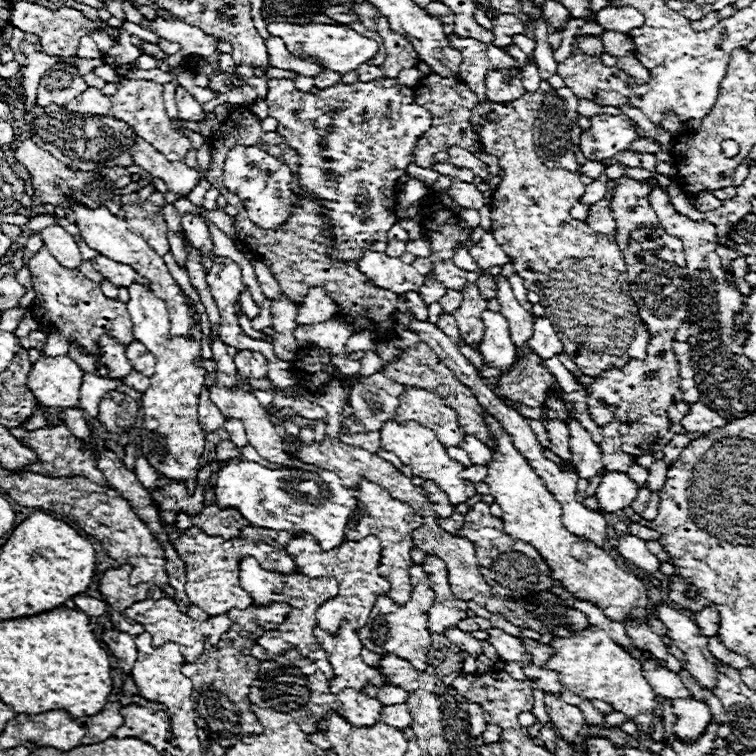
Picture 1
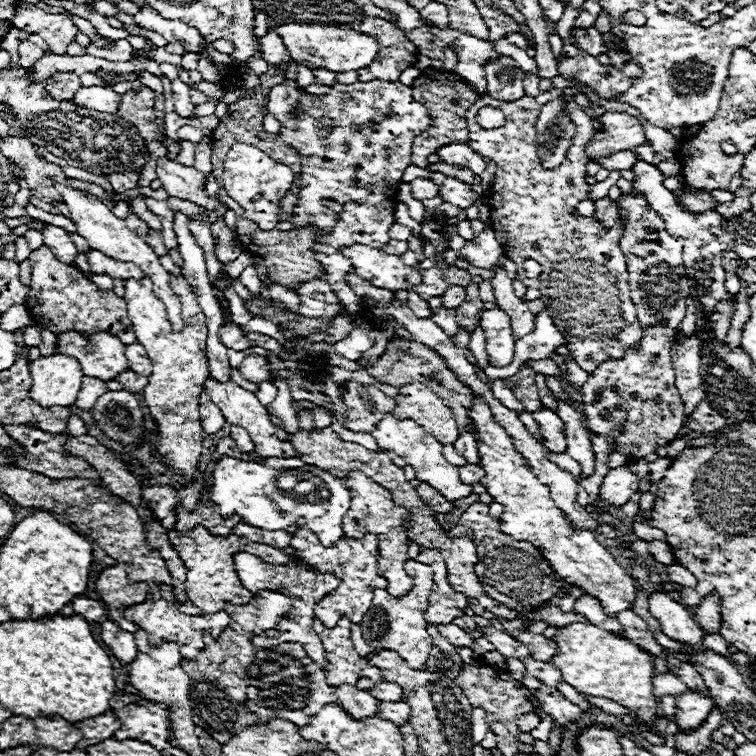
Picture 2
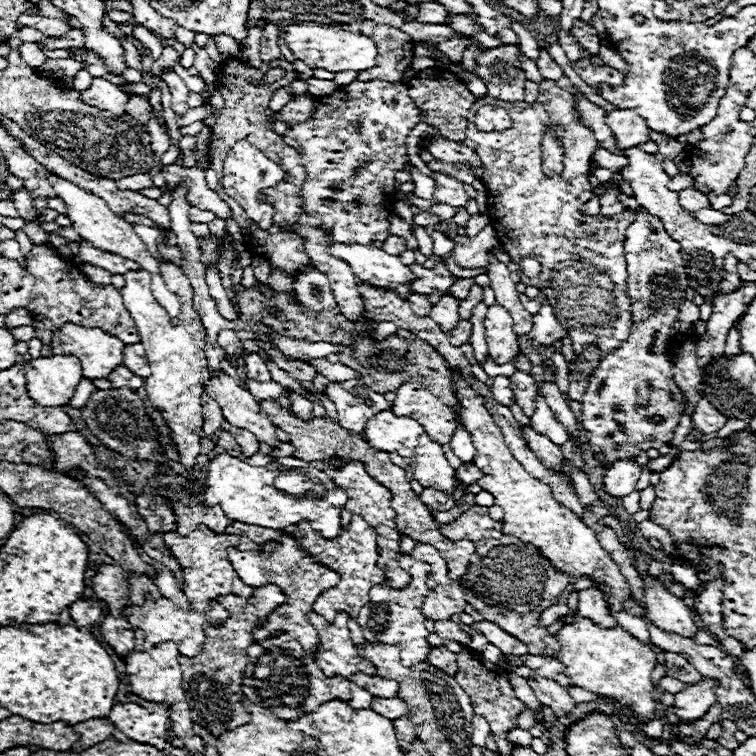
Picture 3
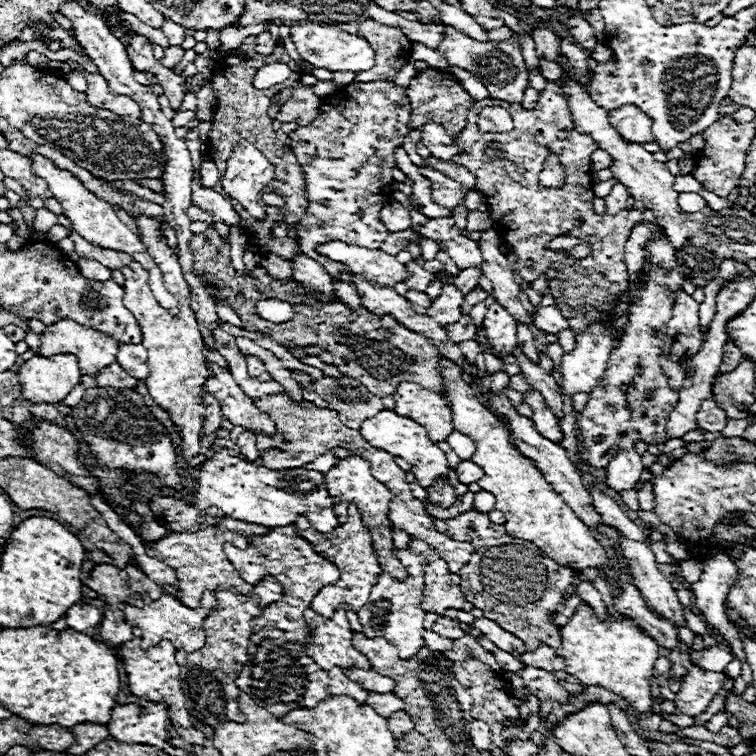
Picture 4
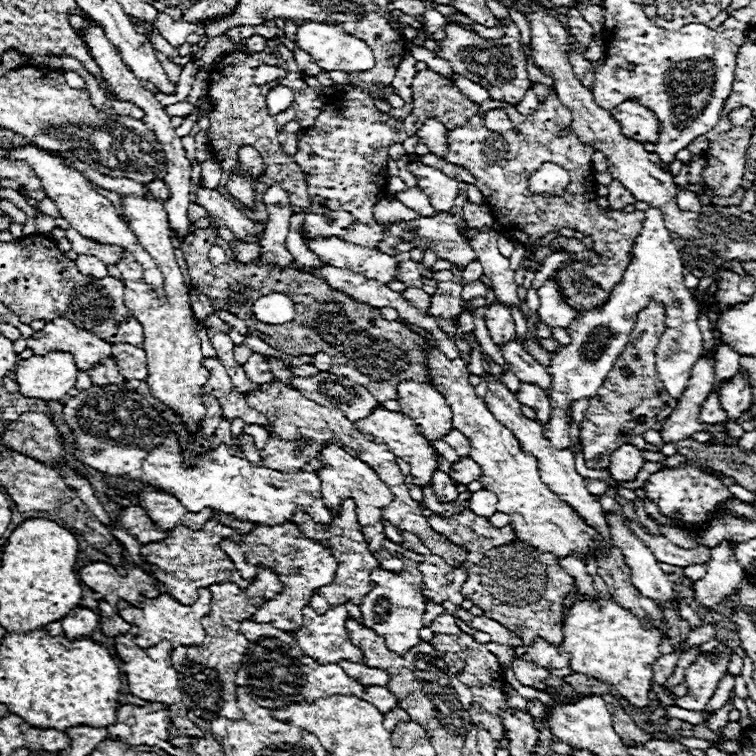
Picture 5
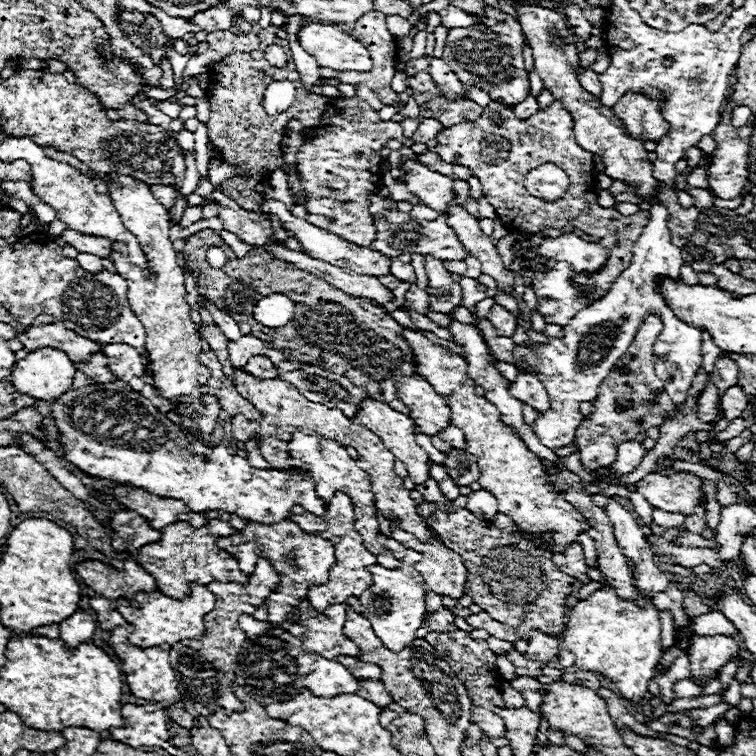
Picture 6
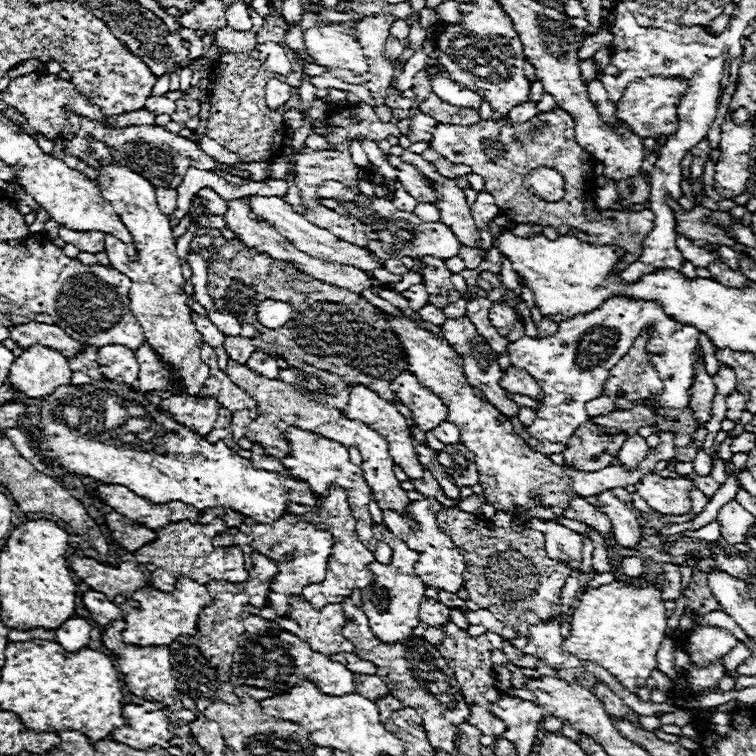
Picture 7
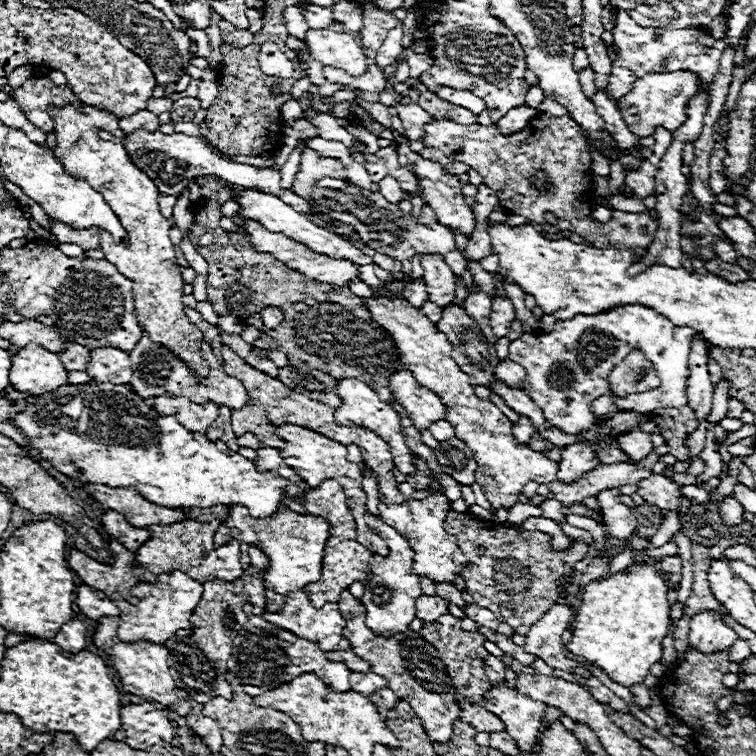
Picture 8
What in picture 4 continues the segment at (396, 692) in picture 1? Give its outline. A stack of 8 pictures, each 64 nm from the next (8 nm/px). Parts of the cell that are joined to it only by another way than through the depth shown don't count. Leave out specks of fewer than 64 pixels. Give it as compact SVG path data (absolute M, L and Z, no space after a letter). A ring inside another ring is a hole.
M348 668L346 676L352 676L350 680L356 680L360 686L368 688L370 692L392 692L394 680L388 676L382 676L374 670L362 670L362 668Z

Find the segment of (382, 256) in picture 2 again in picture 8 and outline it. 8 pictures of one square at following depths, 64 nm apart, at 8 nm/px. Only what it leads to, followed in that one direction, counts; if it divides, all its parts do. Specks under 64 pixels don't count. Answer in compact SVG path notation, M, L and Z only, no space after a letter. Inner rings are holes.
M244 190L244 192L236 198L236 202L242 206L242 212L244 212L246 218L260 222L264 228L268 228L268 230L272 230L272 232L282 232L282 234L286 234L288 238L300 240L302 244L306 244L308 248L312 248L312 252L326 254L326 256L338 256L338 258L350 260L350 262L360 264L360 266L372 264L372 260L370 260L366 254L362 254L354 244L350 244L348 240L336 236L334 232L328 232L326 228L316 226L316 224L310 222L304 214L300 214L300 212L296 212L292 206L284 204L284 202L282 202L278 196L274 196L274 194L264 194L264 192L258 192L258 190Z

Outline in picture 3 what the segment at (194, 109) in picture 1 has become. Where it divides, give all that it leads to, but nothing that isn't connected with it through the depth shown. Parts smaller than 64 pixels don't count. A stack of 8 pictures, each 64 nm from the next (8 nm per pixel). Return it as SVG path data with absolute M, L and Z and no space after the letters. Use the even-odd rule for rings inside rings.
M162 70L160 74L162 82L166 84L168 92L172 94L172 110L176 114L184 114L188 110L188 104L186 104L186 96L188 96L188 88L184 84L184 80L174 72L174 70Z

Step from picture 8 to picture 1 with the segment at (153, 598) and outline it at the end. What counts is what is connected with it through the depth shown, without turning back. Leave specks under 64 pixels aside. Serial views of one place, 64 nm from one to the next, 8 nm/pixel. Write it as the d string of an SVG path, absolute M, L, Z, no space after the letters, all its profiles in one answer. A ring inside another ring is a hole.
M160 598L160 600L142 600L132 604L132 608L124 610L126 618L136 620L138 624L142 624L142 628L146 632L152 634L152 646L160 646L166 640L172 640L176 644L182 646L182 656L186 658L186 662L196 662L204 650L204 638L208 638L208 642L212 646L216 646L220 642L220 636L230 630L232 620L222 614L222 616L210 616L208 620L192 620L188 618L184 612L178 610L176 602L172 598Z

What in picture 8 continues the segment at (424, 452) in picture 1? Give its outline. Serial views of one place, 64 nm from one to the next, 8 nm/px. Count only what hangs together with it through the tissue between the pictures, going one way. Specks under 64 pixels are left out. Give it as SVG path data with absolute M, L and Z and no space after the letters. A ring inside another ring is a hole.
M338 378L338 384L336 384L336 396L340 396L342 400L342 406L336 408L336 422L338 424L360 424L362 428L368 428L376 434L382 436L382 440L388 442L390 446L390 452L392 452L392 462L396 464L396 468L402 472L402 474L412 474L416 468L412 464L412 456L410 456L410 448L406 446L404 442L404 436L402 436L402 430L400 430L400 418L398 414L394 412L394 408L386 402L382 402L378 398L378 394L364 382L356 380L356 378Z

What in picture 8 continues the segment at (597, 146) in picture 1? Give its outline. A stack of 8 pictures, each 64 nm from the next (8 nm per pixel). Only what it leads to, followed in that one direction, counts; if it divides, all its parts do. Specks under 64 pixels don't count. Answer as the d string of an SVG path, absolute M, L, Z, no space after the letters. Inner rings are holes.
M650 72L648 76L640 78L634 88L620 98L620 114L624 122L628 124L630 132L634 132L638 138L652 136L656 126L662 126L670 132L680 128L686 118L686 106L690 98L694 98L700 92L700 78L692 72Z

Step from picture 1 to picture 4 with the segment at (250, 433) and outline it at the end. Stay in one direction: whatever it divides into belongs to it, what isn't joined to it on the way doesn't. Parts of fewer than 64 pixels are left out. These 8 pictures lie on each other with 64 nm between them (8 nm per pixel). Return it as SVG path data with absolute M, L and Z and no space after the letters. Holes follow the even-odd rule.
M208 362L208 370L212 372L212 376L204 382L204 392L210 392L218 400L218 404L222 406L222 414L234 426L246 426L268 436L276 434L274 422L268 420L268 416L254 406L254 400L240 390L226 368Z

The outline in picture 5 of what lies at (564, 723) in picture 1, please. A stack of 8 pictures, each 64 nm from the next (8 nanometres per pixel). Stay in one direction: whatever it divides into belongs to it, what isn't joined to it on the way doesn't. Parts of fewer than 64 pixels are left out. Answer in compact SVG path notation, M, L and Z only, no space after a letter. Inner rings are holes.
M514 656L512 666L514 666L514 674L516 674L516 678L518 678L524 686L542 684L542 682L550 676L544 668L536 666L536 664L530 664L530 662L526 662L526 660L518 658L518 656Z

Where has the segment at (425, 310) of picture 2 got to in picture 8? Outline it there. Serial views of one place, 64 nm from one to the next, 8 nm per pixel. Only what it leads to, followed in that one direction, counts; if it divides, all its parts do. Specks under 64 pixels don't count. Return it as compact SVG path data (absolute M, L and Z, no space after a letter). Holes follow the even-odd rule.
M422 278L414 280L414 282L408 282L406 290L402 292L406 304L412 304L412 308L420 308L426 300L428 300L428 292L426 292L426 284Z

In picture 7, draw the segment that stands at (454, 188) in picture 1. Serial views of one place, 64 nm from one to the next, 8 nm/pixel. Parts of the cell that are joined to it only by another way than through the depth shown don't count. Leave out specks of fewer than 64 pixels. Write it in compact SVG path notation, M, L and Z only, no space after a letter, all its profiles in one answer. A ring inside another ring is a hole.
M386 154L388 162L396 168L396 174L398 174L398 180L402 184L402 188L414 196L418 202L428 202L428 204L434 204L436 200L436 194L432 192L430 184L428 184L428 178L424 174L420 174L412 164L406 164L402 162L398 156L392 156L392 154Z

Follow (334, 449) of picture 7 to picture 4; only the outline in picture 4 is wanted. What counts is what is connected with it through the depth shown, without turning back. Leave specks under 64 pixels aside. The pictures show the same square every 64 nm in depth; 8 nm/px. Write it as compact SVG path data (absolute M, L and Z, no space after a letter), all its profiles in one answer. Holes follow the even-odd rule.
M348 456L342 458L334 464L334 468L330 468L328 472L324 472L324 486L328 488L328 492L332 492L332 496L340 502L354 502L358 506L358 512L362 516L364 526L368 528L368 532L372 534L372 544L374 544L374 552L378 554L378 562L382 566L384 572L392 572L394 578L404 580L408 576L406 568L400 564L398 558L392 556L392 522L388 520L388 502L392 500L392 492L386 488L386 484L382 484L380 480L376 480L370 472L370 464L358 456Z

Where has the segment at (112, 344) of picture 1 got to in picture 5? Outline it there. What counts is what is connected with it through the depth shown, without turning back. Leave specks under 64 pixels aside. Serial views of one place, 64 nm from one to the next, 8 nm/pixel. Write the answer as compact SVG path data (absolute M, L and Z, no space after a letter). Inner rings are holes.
M56 318L48 322L42 330L34 332L32 338L26 338L26 346L34 354L46 354L50 350L68 352L74 356L80 370L90 370L96 362L112 356L110 342L104 342L102 338L86 330L78 330L70 320L64 318Z

